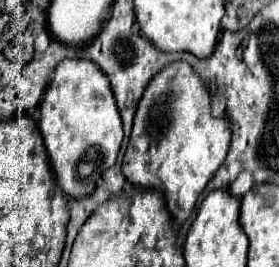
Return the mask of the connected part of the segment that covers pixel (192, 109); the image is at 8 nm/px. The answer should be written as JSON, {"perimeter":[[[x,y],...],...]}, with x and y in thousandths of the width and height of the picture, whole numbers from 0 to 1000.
{"perimeter":[[[638,221],[588,251],[588,266],[559,273],[559,296],[530,311],[480,431],[437,648],[487,700],[573,708],[581,693],[595,775],[638,835],[674,820],[710,730],[817,573],[832,468],[817,461],[810,423],[789,438],[760,431],[760,386],[767,348],[753,341],[753,318],[674,228]]]}

